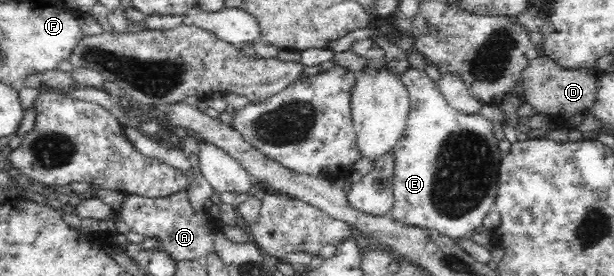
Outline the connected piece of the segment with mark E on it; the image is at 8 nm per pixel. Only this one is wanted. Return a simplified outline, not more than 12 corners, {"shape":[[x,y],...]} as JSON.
{"shape":[[422,69],[393,147],[404,225],[469,237],[494,209],[493,122]]}

